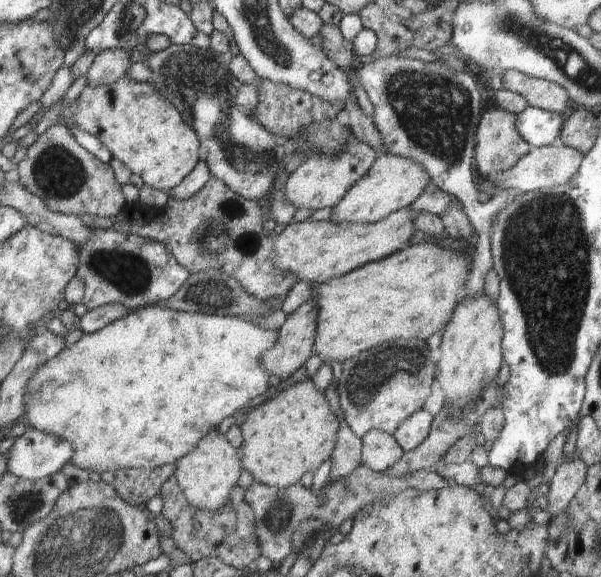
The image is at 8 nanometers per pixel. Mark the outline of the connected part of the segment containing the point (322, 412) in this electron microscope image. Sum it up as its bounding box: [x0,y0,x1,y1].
[239,379,339,488]

